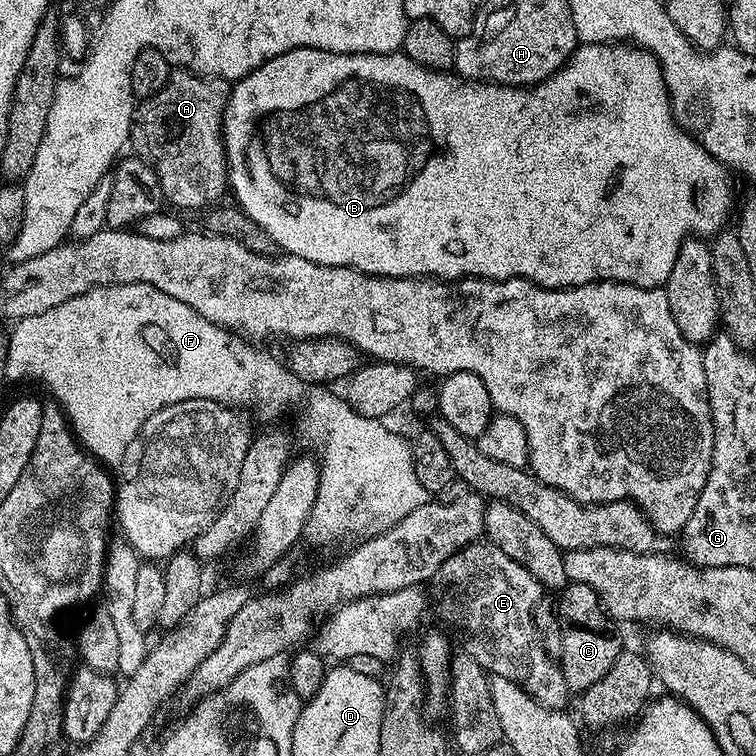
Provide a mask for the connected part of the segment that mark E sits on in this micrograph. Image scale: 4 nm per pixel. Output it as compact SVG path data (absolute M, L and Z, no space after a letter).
M487 542L468 544L458 549L450 558L446 558L446 562L442 562L430 581L430 600L433 605L436 603L436 616L445 624L443 627L454 640L456 635L455 643L459 651L470 654L470 658L474 658L474 662L478 662L478 666L482 666L485 672L506 678L526 690L534 702L547 708L564 710L569 707L570 689L566 686L559 663L553 657L552 660L548 657L548 652L536 633L536 620L532 617L540 595L545 595L545 592L544 585L538 582L538 578L534 578L534 574L530 574L530 570L526 570L526 566L518 566L514 558L502 554L498 546Z

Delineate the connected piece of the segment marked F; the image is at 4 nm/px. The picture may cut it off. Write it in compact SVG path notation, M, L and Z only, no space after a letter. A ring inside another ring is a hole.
M115 284L105 288L95 288L86 294L78 294L78 298L70 298L70 302L62 302L62 306L54 306L54 310L46 310L46 314L38 314L30 318L22 318L11 325L12 332L8 336L8 353L6 354L6 370L2 373L3 379L8 380L37 380L45 384L52 391L51 399L64 409L64 415L68 417L68 423L81 445L101 465L118 466L124 457L124 447L142 430L144 422L152 417L153 412L162 410L174 402L186 402L187 400L213 400L219 404L229 406L241 406L240 404L260 404L260 414L264 418L276 418L284 413L292 404L301 400L305 385L283 363L280 364L268 352L263 352L263 347L249 342L239 335L233 334L226 328L202 318L186 302L178 302L178 298L170 298L170 294L162 294L149 284Z

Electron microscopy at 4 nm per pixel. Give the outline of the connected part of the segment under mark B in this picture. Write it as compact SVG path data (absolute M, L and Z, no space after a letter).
M617 42L617 43L615 43L615 44L580 44L580 45L579 45L579 46L577 46L577 47L576 47L576 48L575 48L575 50L573 50L573 51L572 51L572 57L571 57L571 58L569 58L569 60L568 60L568 61L566 61L566 62L565 62L565 64L563 64L563 66L561 66L561 67L560 67L560 68L559 68L559 70L558 70L558 71L556 71L556 72L555 72L555 74L553 74L553 76L551 76L551 77L550 77L550 78L546 78L546 79L545 79L545 80L543 80L543 81L542 81L542 82L538 82L538 83L537 83L537 84L529 84L529 85L527 85L527 86L525 86L525 87L523 87L523 88L511 88L511 86L510 86L510 85L508 85L508 84L484 84L484 83L483 83L483 82L482 82L482 81L480 81L480 80L466 80L466 79L464 79L464 77L462 77L462 76L457 76L457 75L456 75L456 73L455 73L455 71L452 71L452 70L449 70L449 71L447 71L447 72L435 72L435 71L434 71L434 70L430 70L430 69L429 69L429 68L427 68L427 67L426 67L426 66L418 66L418 65L417 65L417 64L416 64L416 63L414 63L414 61L412 61L412 60L411 60L411 59L410 59L410 58L409 58L409 57L408 57L408 56L406 56L406 55L404 55L404 53L403 53L403 51L399 51L399 52L327 52L327 51L326 51L326 50L318 50L318 49L317 49L317 48L295 48L295 49L294 49L294 50L290 50L290 51L289 51L289 52L287 52L287 53L286 53L286 54L278 54L278 55L277 55L277 56L275 56L275 57L274 57L274 58L270 58L270 59L269 59L269 60L268 60L268 61L267 61L267 62L265 62L265 63L264 63L264 64L263 64L263 65L262 65L262 66L258 66L258 67L257 67L257 68L256 68L256 69L254 69L254 71L252 71L252 72L251 72L251 73L250 73L250 74L246 74L246 75L245 75L245 76L243 76L243 77L242 77L242 79L241 79L241 80L238 80L238 81L235 81L235 83L233 83L233 84L232 84L232 85L231 85L231 88L230 88L230 91L229 91L229 93L228 93L228 98L227 98L227 100L225 100L225 101L224 101L224 127L223 127L223 129L222 129L222 135L223 135L223 138L224 138L224 157L225 157L225 158L226 158L226 162L227 162L227 163L228 163L228 188L229 188L229 189L230 189L230 192L233 192L233 194L234 194L234 195L236 195L236 197L234 197L234 200L235 200L235 203L236 203L236 204L237 204L237 205L238 205L238 207L239 207L239 208L241 208L241 210L243 210L243 211L244 211L244 212L245 212L245 213L246 213L246 214L247 214L247 216L249 216L249 217L250 217L250 218L254 218L254 222L258 222L258 226L262 226L262 227L263 227L263 228L264 228L264 229L265 229L265 230L266 230L266 234L270 234L270 238L274 238L274 242L275 242L275 243L276 243L276 247L277 247L277 249L280 249L280 250L283 250L283 251L284 251L284 252L285 252L285 253L287 253L287 255L290 255L290 256L301 256L301 257L302 257L302 258L306 258L306 259L307 259L307 260L309 260L309 261L310 261L310 262L318 262L318 263L319 263L319 264L321 264L321 265L322 265L322 266L338 266L338 267L339 267L339 268L356 268L356 269L357 269L357 270L359 270L359 272L364 272L364 273L366 273L366 275L368 275L368 276L393 276L393 277L394 277L394 278L406 278L406 277L407 277L407 276L411 276L411 277L413 277L413 278L435 278L435 279L437 279L437 280L442 280L442 281L445 281L445 282L455 282L455 281L458 281L458 280L462 280L462 279L465 279L465 278L479 278L479 279L481 279L481 280L515 280L515 279L517 279L517 278L519 278L519 279L521 279L521 280L531 280L531 281L532 281L532 283L533 283L533 284L539 284L539 285L540 285L540 287L542 287L542 288L577 288L577 286L579 286L579 284L595 284L595 283L596 283L596 281L597 281L597 280L615 280L615 281L616 281L616 283L617 283L617 284L633 284L633 285L634 285L634 286L638 286L638 287L639 287L639 288L659 288L659 287L661 287L661 286L664 286L664 285L667 285L667 282L668 282L668 279L669 279L669 278L670 278L670 270L674 270L674 258L678 258L678 250L679 250L679 249L680 249L680 247L681 247L681 246L682 246L682 242L683 242L683 241L684 241L684 240L686 240L686 239L689 239L689 238L692 238L692 237L696 237L696 238L712 238L712 237L715 237L715 235L716 235L716 233L717 233L717 232L719 232L719 231L721 231L721 229L723 229L723 228L724 228L724 227L725 227L725 225L727 225L727 224L724 224L724 223L726 223L726 222L727 222L727 220L728 220L728 215L730 215L730 214L731 214L731 212L732 212L732 215L733 215L733 212L734 212L734 200L733 200L733 204L732 204L732 180L731 180L731 178L730 178L730 177L728 177L728 172L729 172L729 169L728 169L728 168L727 168L727 167L725 167L725 165L723 165L723 164L721 164L721 163L720 163L720 161L718 161L718 160L715 160L715 158L714 158L714 157L713 157L713 156L712 156L712 155L711 155L711 154L710 154L710 153L708 153L708 152L707 152L707 151L706 151L706 149L705 149L705 148L704 148L704 145L702 145L702 144L700 144L700 143L698 143L698 141L697 141L697 140L696 140L696 137L695 137L695 136L693 136L693 135L692 135L692 133L690 133L690 132L686 132L686 131L684 131L684 129L683 129L683 128L681 128L681 127L680 127L680 125L679 125L679 124L677 124L677 123L676 123L676 119L675 119L675 118L674 118L674 117L673 117L673 116L672 116L672 107L671 107L671 106L670 106L670 98L669 98L669 97L668 97L668 91L667 91L667 90L666 90L666 82L665 82L665 81L664 81L664 79L663 79L663 78L662 78L662 70L661 70L661 69L660 69L660 63L659 63L659 62L658 62L658 61L656 61L656 56L655 56L655 54L653 54L653 53L652 53L652 52L648 52L648 51L646 51L646 49L644 49L644 48L637 48L637 47L636 47L636 45L635 45L635 44L633 44L633 43L631 43L631 42Z

